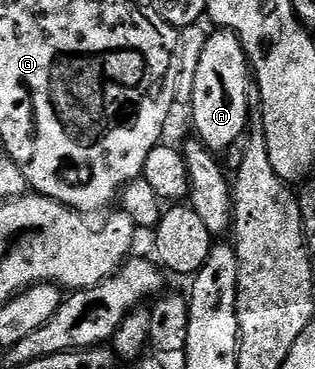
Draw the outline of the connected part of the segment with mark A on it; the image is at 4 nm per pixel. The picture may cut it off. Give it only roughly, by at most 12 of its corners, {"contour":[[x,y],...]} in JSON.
{"contour":[[211,31],[188,105],[225,154],[247,135],[252,69],[235,32]]}

